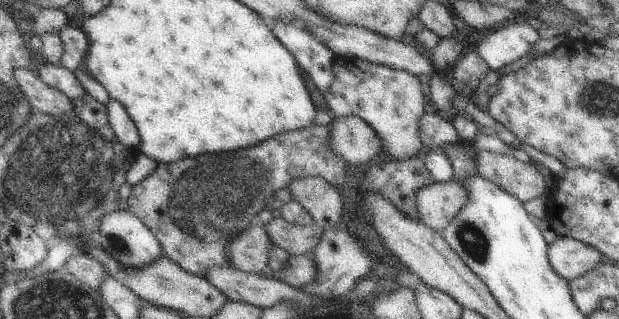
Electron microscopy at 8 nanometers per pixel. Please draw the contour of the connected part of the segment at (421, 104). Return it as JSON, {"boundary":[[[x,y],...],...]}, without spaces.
{"boundary":[[[349,54],[337,55],[332,65],[334,81],[324,98],[337,114],[351,114],[368,123],[382,141],[382,158],[406,161],[424,148],[420,138],[420,119],[429,104],[426,87],[408,71],[376,64]]]}

